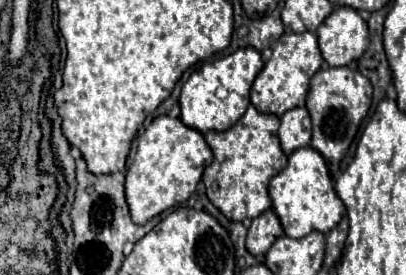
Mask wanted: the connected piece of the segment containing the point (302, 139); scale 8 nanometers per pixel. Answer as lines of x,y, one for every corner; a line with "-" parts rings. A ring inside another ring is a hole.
293,108
281,116
279,142
283,152
289,156
293,150
309,146
311,142
311,120
307,108

